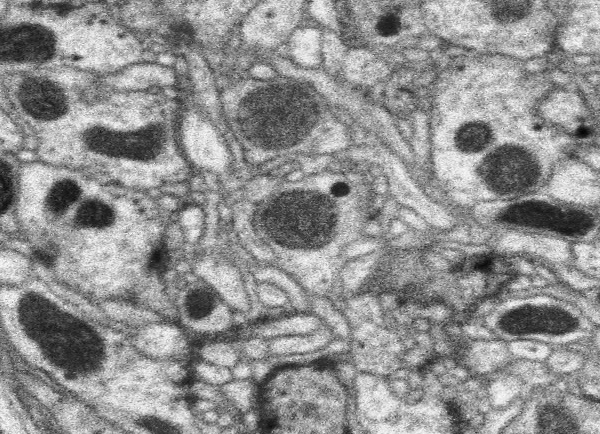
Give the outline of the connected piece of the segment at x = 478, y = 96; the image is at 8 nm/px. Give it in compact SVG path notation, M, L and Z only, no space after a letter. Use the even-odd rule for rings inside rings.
M475 50L453 51L449 60L435 68L436 78L422 93L432 98L431 118L431 174L436 188L462 210L467 210L477 200L511 200L523 194L535 192L549 180L552 168L571 157L578 147L575 135L565 134L549 122L543 122L538 115L539 100L548 95L557 85L543 73L533 76L521 68L521 60L501 54L479 54ZM465 130L471 130L469 146L465 146Z

